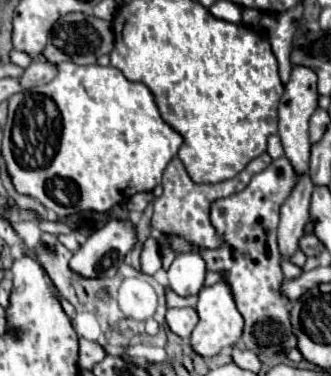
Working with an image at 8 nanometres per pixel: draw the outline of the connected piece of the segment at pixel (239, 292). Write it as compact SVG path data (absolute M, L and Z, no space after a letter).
M282 156L266 170L258 172L242 192L212 202L210 222L222 238L222 246L216 250L192 246L192 242L176 238L176 234L166 234L166 242L176 254L184 254L184 250L200 250L200 256L210 272L224 272L224 282L232 288L236 308L244 318L242 342L256 354L278 354L278 348L296 346L288 318L290 302L280 296L284 274L280 270L280 252L276 244L280 206L296 188L296 178L300 176L296 174L292 162Z

